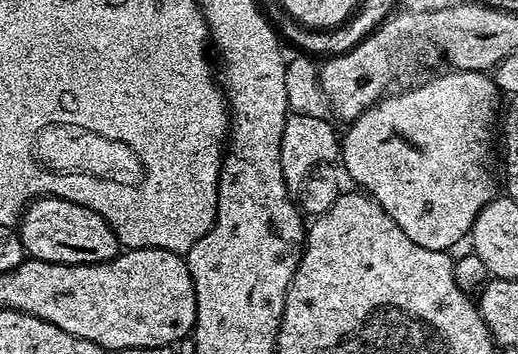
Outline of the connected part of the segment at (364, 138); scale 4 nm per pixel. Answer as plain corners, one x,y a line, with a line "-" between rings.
460,70
446,71
446,76
437,76
434,80
429,80
426,84
421,84
418,88
409,88
406,92
394,91
384,98
371,105
359,119
352,121
349,128
343,132
343,139
340,141
340,163
345,163
344,175
349,175
354,180
358,189
364,190
368,195
377,201
379,206
392,220
411,238
411,242
419,242
419,246
427,246
427,250
439,250
440,252
449,252
460,242
461,239
468,237
473,230
473,223
483,210
483,206
490,204
495,198
493,192
493,123
498,123
499,112
497,116
497,96
499,89
496,79
492,75
483,72
463,72

